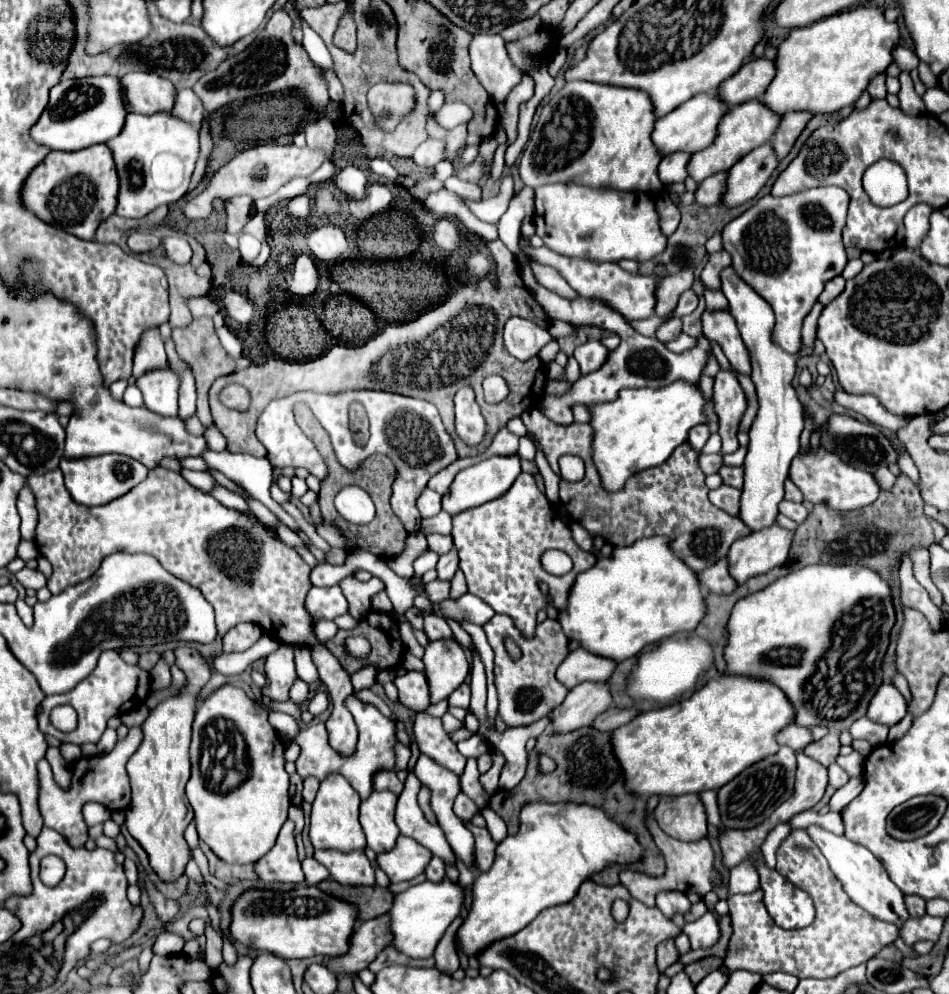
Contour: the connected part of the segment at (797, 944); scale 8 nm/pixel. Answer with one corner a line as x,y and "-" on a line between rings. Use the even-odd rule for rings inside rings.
792,830
788,838
778,848
778,864
776,872
790,880
796,888
804,890
812,896
816,918
814,924
800,930
784,930
780,928
768,914
764,906
764,892
758,888
752,894
732,894
728,896
730,920
734,934
730,938
728,954
724,964
728,970
748,970
756,974
768,972
786,972
796,978
832,978
846,968
868,962
874,954
878,954
884,946
892,944
898,938
898,926
878,920
868,914
864,908
856,906
844,892
840,880
836,880
834,872
818,854
818,848
806,834
806,830
-
794,850
812,854
792,854

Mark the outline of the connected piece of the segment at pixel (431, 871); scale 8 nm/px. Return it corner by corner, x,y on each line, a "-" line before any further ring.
434,856
432,860
430,860
430,864
428,864
428,868
426,868
426,878
430,880
430,882
442,882
444,880
444,876
446,876
446,870
444,870
446,866
444,866
444,862
438,858
438,856

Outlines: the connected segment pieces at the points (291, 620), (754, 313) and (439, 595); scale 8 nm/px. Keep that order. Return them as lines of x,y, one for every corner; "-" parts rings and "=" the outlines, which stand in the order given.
162,466
154,468
148,472
146,480
134,486
128,494
104,504
104,506
80,506
76,504
62,480
60,468
50,470
46,474
32,474
26,478
26,486
32,490
36,498
36,510
38,510
38,526
36,526
36,536
34,544
38,552
54,566
54,574
48,582
48,588
52,594
60,594
68,586
74,586
78,582
88,580
102,564
106,556
112,552
146,552
152,554
154,558
160,560
160,564
174,576
182,578
184,582
192,584
202,592
202,596
214,606
216,610
216,628
218,634
224,636
232,626
242,624
242,622
252,622
258,624
262,630
266,630
268,636
274,640
288,644
288,646
300,646
310,650
312,662
318,668
320,680
328,688
328,694
332,698
334,710
330,718
326,720
326,730
330,736
330,744
334,750
342,754
352,754
356,746
356,724
352,720
352,714
344,708
344,698
354,692
350,674
342,668
338,658
322,644
316,634
314,634
314,618
304,606
306,594
312,588
310,582
310,566
302,560
302,556
280,542
276,534
270,528
264,528
264,524
252,516
244,516
242,512
236,512
232,508
226,508
220,504
216,498
210,494
194,488
188,484
180,472
166,470
=
724,268
722,274
722,292
730,302
730,312
736,318
740,336
750,350
752,356
752,380
756,382
756,392
758,392
758,402
760,410
756,420
752,422
750,428
750,444
748,444
748,454
744,460
744,488
742,488
742,498
740,498
740,520
748,524
748,528
764,530
776,524
778,516
778,504
784,500
784,482
788,476
788,468
792,458
800,450
800,434
804,428
802,422
802,404
792,388
792,378
796,370
796,358
798,356
808,356
814,346
816,338
816,322
822,312
822,304
816,302
812,312
804,320
802,328
802,340
806,344
806,350
800,350
798,354
786,354
778,346
772,344
770,340
770,330
774,326
774,316
770,304
764,302
762,296
758,296
740,276
734,272
734,268
=
434,580
425,584
425,588
432,603
440,603
449,598
450,582

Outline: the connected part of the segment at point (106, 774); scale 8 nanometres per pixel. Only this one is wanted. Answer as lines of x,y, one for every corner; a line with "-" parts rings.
138,726
128,730
128,736
124,740
118,740
114,750
108,754
98,754
92,758
80,758
72,766
72,782
70,788
60,788
54,780
52,768
46,758
38,762
38,774
40,774
40,812
44,816
44,824
54,828
56,832
64,834
70,844
84,844
88,840
88,826
84,822
82,808
86,802
98,802
106,806
108,810
126,810
130,804
130,782
126,774
126,762
136,752
136,748
142,742
142,730

